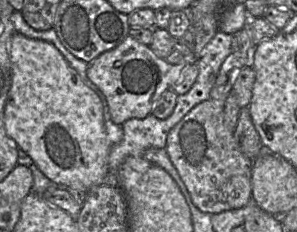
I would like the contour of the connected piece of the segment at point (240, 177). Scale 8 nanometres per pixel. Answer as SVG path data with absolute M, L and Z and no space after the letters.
M205 100L191 109L169 132L166 150L202 212L214 214L247 205L252 196L253 160L240 150L224 118L223 102Z

